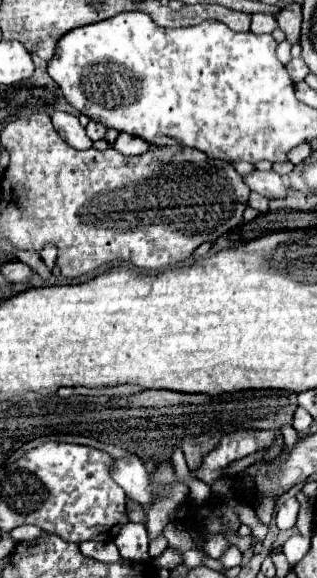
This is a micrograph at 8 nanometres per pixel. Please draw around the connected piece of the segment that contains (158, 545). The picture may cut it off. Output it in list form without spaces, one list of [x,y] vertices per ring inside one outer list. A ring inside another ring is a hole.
[[[161,534],[161,536],[157,536],[157,538],[151,540],[151,544],[149,544],[149,556],[151,558],[157,558],[157,556],[161,556],[165,552],[165,548],[167,548],[167,540]]]

